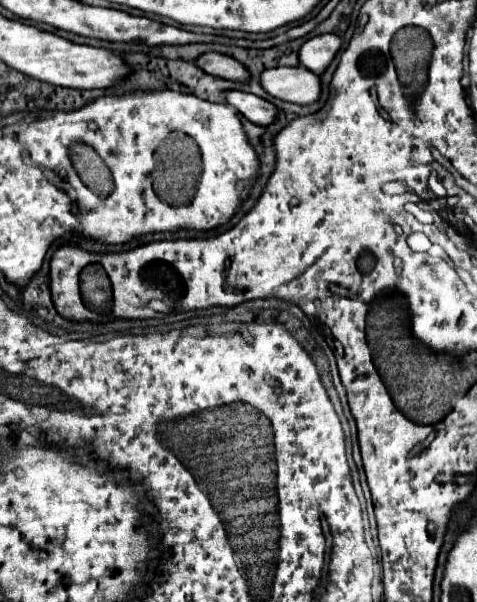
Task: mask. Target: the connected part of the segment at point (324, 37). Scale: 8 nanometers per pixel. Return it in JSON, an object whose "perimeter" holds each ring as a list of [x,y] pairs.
{"perimeter":[[[321,34],[307,40],[299,50],[299,60],[305,68],[309,68],[315,74],[323,74],[323,70],[329,66],[337,50],[341,48],[341,38],[337,34]]]}

